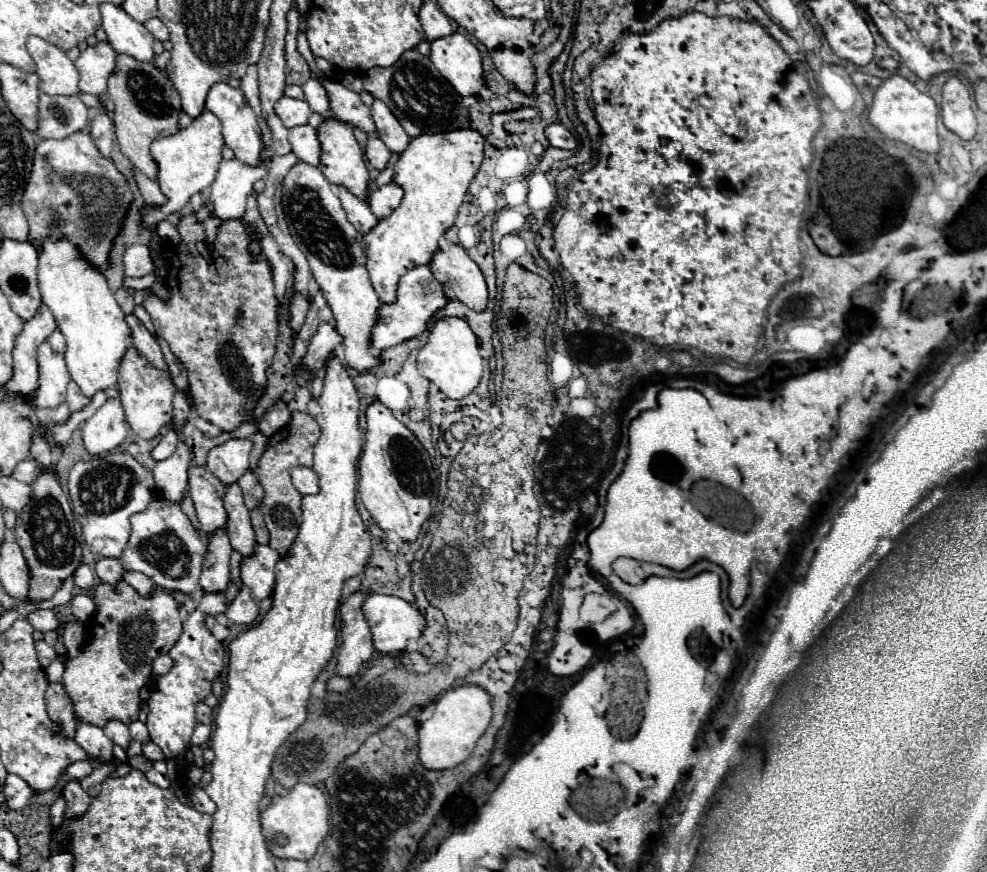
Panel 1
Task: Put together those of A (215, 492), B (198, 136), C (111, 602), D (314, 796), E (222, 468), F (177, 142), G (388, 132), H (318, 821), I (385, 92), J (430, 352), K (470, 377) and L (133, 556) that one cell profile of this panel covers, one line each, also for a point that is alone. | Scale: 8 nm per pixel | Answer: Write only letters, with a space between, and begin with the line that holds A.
A
B F
C
D H
E
G
I
J K
L

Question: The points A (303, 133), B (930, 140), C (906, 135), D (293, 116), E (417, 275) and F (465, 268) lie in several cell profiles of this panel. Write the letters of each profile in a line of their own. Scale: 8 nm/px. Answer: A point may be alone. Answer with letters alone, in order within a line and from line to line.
A
B C
D
E
F

